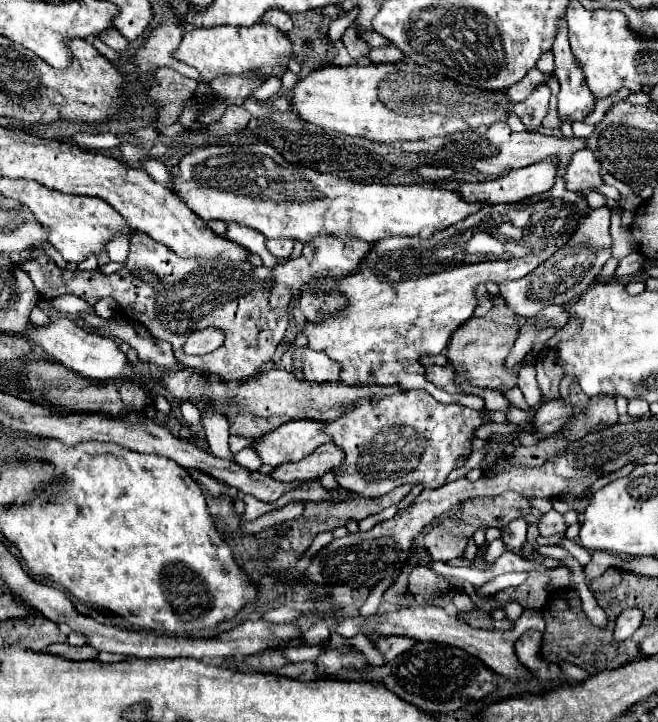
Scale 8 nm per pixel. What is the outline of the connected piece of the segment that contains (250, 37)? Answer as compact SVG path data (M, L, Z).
M254 24L252 28L232 28L232 26L216 26L216 28L192 28L184 34L176 58L194 66L202 74L202 82L210 82L218 76L228 74L246 74L258 70L262 80L272 76L282 78L288 70L288 58L292 56L292 44L284 32L276 32L276 28L268 28L268 24Z

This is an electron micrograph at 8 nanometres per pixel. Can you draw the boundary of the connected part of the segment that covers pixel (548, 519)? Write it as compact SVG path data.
M550 510L546 514L542 514L540 522L538 522L538 530L542 536L552 536L552 534L558 534L558 532L564 532L566 530L566 524L564 524L564 516L556 510Z

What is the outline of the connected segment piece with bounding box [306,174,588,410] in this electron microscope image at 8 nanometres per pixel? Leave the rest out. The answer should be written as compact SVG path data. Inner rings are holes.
M558 174L556 184L550 188L550 192L516 204L482 206L476 214L452 224L450 228L436 232L436 236L392 236L376 242L376 248L368 254L368 260L364 260L364 264L360 264L360 268L354 274L338 282L338 290L342 290L342 294L348 298L346 308L342 308L334 316L328 316L320 324L306 322L306 336L310 338L310 348L326 352L330 360L340 364L342 380L346 384L372 384L372 380L376 380L378 384L404 384L408 388L426 390L441 403L458 402L475 410L483 408L484 401L478 396L464 393L448 394L438 386L430 384L424 378L424 368L420 368L418 358L422 354L440 354L448 346L452 332L460 328L468 318L472 318L478 306L476 286L486 282L502 284L508 280L520 280L532 270L536 270L542 262L546 262L558 248L562 248L582 222L582 216L586 216L586 204L586 198L568 190L564 178ZM482 226L488 226L488 236L498 240L502 244L502 250L472 252L468 248L474 232Z

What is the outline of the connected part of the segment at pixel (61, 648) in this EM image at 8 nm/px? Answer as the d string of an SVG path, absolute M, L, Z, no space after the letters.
M52 644L46 648L46 652L56 654L56 656L64 656L68 660L96 660L98 650L84 644L84 646L70 646L70 644Z

